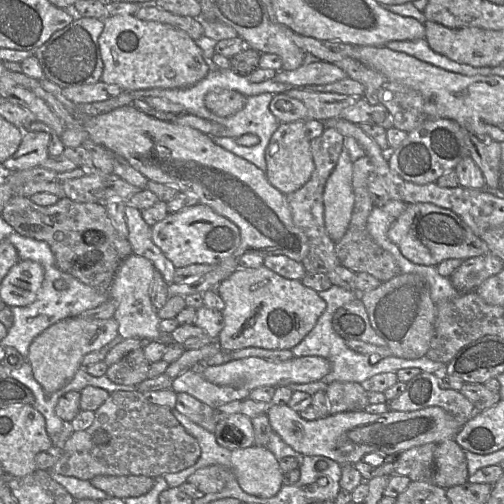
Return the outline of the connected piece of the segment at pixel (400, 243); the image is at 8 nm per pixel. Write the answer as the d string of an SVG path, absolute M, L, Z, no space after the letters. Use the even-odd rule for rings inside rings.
M408 203L388 229L389 239L402 255L420 265L438 265L446 259L465 260L489 252L488 246L453 211L432 203Z

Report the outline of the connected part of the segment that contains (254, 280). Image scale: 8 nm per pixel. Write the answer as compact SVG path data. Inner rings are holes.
M264 265L253 269L236 269L216 286L216 291L224 302L223 328L216 342L224 351L243 348L292 349L312 330L326 308L326 302L317 291L303 285L300 280L284 278Z

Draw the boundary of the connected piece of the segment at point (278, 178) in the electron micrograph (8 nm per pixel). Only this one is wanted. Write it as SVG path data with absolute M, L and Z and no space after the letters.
M305 121L281 123L267 145L265 159L265 174L275 188L289 194L302 187L310 179L315 167L310 141L305 135Z

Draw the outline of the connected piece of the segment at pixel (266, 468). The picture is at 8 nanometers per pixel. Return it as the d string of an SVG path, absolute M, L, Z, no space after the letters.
M263 446L231 451L232 472L244 492L259 498L270 498L283 485L283 474L274 455Z

